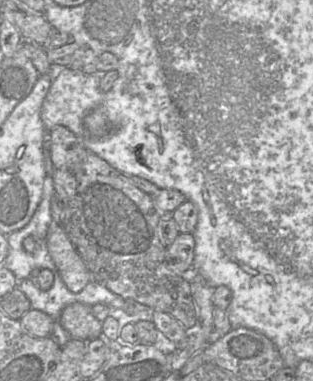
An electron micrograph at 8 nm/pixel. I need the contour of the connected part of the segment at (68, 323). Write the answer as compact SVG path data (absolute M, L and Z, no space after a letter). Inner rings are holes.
M74 302L61 312L60 324L75 339L89 341L102 336L102 321L92 313L92 306Z

